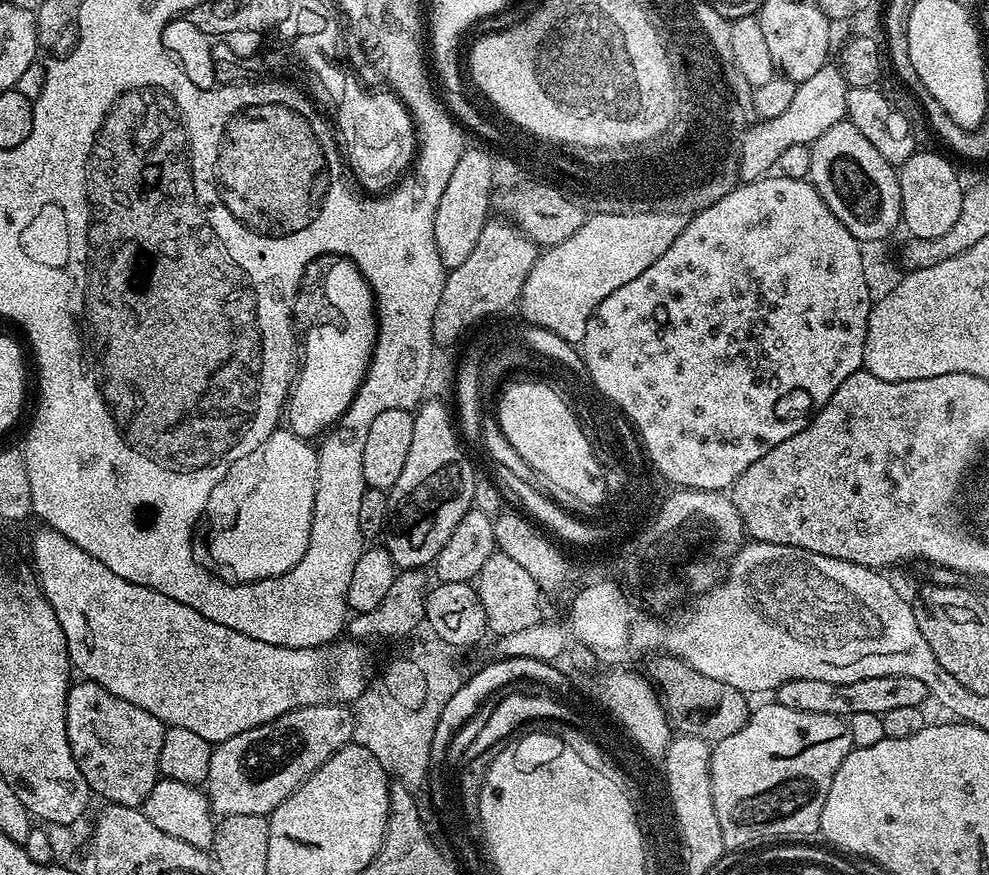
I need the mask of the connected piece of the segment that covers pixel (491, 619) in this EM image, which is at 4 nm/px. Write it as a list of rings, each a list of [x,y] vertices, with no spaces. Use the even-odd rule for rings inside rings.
[[[498,550],[490,554],[490,559],[482,565],[482,570],[476,576],[474,587],[482,602],[482,610],[486,610],[488,631],[493,637],[517,633],[518,630],[535,626],[542,620],[542,589],[519,562],[514,562],[514,558],[506,558],[504,552]]]

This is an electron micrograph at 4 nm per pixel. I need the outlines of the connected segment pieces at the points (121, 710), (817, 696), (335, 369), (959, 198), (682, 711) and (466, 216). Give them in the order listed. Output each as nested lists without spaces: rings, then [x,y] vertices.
[[[81,679],[68,689],[66,702],[66,730],[70,738],[70,750],[82,778],[86,778],[89,789],[96,792],[108,804],[121,804],[140,808],[154,790],[160,776],[162,738],[166,725],[154,714],[110,694],[93,680]]]
[[[887,676],[886,678],[862,678],[862,682],[846,682],[839,684],[838,682],[818,682],[818,678],[798,678],[791,680],[775,689],[775,703],[782,706],[790,706],[797,708],[803,712],[813,712],[814,714],[830,714],[847,718],[854,714],[883,714],[886,710],[895,710],[902,706],[921,707],[925,701],[929,699],[928,688],[922,682],[918,682],[918,678],[913,676]]]
[[[340,258],[331,264],[321,278],[316,266],[304,278],[307,285],[321,280],[324,304],[328,308],[299,309],[299,323],[300,320],[304,323],[304,361],[301,364],[299,361],[298,375],[286,401],[287,431],[309,442],[315,441],[315,436],[323,437],[340,423],[364,381],[376,348],[378,321],[372,287],[351,261]]]
[[[917,150],[914,155],[899,165],[898,175],[902,190],[903,227],[908,227],[908,236],[912,238],[942,238],[954,222],[958,222],[958,214],[962,214],[962,202],[966,191],[960,185],[960,176],[956,168],[944,156],[930,150]]]
[[[660,654],[646,669],[668,714],[668,723],[681,736],[693,736],[699,740],[715,742],[738,734],[746,726],[750,715],[749,697],[743,692],[726,686],[726,682],[717,682],[715,678],[706,678],[698,670],[688,667],[688,663],[676,656]]]
[[[465,147],[454,174],[450,174],[450,183],[438,202],[438,214],[434,214],[434,242],[438,246],[438,258],[442,258],[445,269],[462,266],[466,257],[478,246],[478,234],[482,234],[484,225],[490,219],[490,197],[492,190],[492,160],[480,148]]]

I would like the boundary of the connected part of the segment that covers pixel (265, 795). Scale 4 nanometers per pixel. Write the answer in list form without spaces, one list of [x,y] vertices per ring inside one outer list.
[[[343,704],[295,708],[268,724],[234,734],[212,750],[206,791],[213,813],[220,818],[234,814],[268,816],[352,739],[353,709]]]

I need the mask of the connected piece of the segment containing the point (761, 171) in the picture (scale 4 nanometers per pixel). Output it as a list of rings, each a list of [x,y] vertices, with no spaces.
[[[829,62],[812,75],[808,80],[801,80],[794,90],[794,99],[786,114],[778,114],[778,118],[760,120],[745,131],[740,143],[739,179],[747,182],[767,177],[776,168],[780,152],[789,146],[811,146],[830,126],[847,117],[846,98],[848,82],[843,72],[835,63]]]

